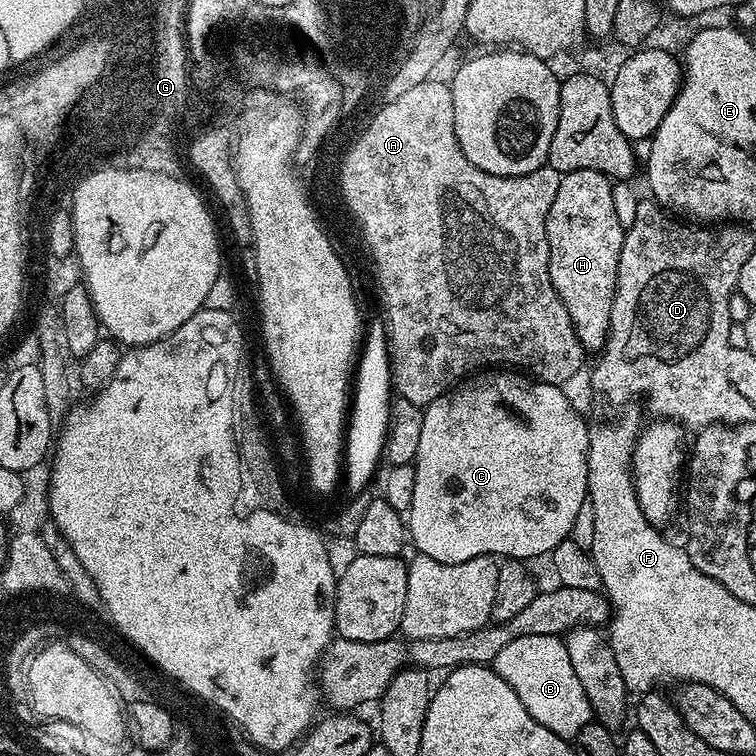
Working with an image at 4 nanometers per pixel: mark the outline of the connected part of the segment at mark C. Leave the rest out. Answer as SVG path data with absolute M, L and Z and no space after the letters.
M484 370L479 374L473 375L471 378L465 379L463 382L455 385L447 394L439 396L434 403L424 408L424 421L422 422L422 439L418 441L418 454L414 461L416 477L414 478L414 502L410 502L406 513L406 523L408 525L408 534L411 543L416 543L415 551L422 555L428 555L434 558L434 562L446 562L453 564L454 562L470 562L470 558L478 558L479 556L494 556L497 558L507 558L509 560L518 560L523 562L530 561L531 556L547 557L553 552L556 546L562 541L569 539L573 535L572 527L576 524L576 519L580 516L580 511L585 511L586 501L588 499L588 430L589 421L584 421L580 417L580 412L574 405L568 401L568 396L564 393L563 387L555 384L546 384L542 380L529 378L527 375L521 374L516 370Z

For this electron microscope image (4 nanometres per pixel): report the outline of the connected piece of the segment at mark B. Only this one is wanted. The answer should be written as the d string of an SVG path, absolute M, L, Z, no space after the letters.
M530 634L514 638L514 642L506 642L506 646L498 650L490 667L510 686L510 690L514 690L514 694L518 694L518 698L522 698L522 706L530 710L530 718L546 726L546 730L574 738L582 726L593 723L592 704L586 690L582 690L582 682L578 682L578 674L572 676L574 666L561 637Z

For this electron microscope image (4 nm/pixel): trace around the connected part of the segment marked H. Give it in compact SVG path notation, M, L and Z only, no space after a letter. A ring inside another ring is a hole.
M574 170L560 177L558 194L546 218L550 282L566 306L585 353L596 354L608 341L616 297L618 258L625 228L614 214L613 181L598 170Z

